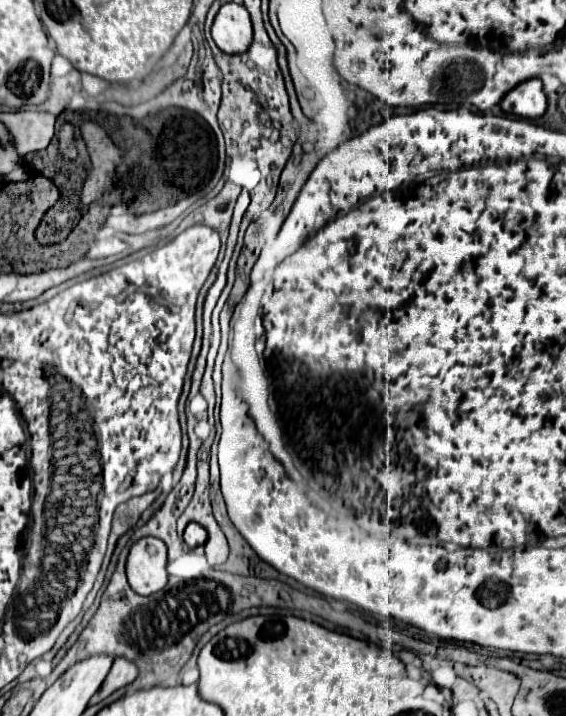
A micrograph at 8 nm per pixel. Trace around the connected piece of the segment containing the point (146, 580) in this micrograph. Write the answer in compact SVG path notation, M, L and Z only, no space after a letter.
M158 538L138 540L128 554L126 562L128 582L134 592L150 596L168 584L166 572L166 544Z

